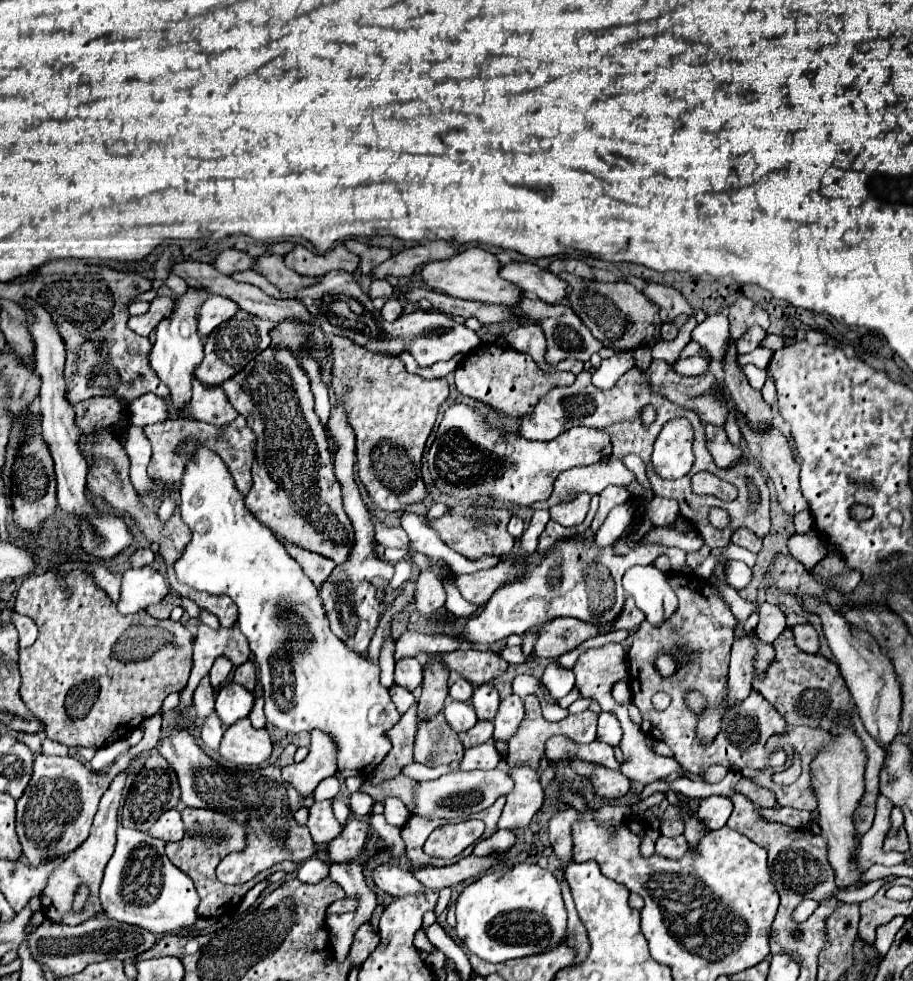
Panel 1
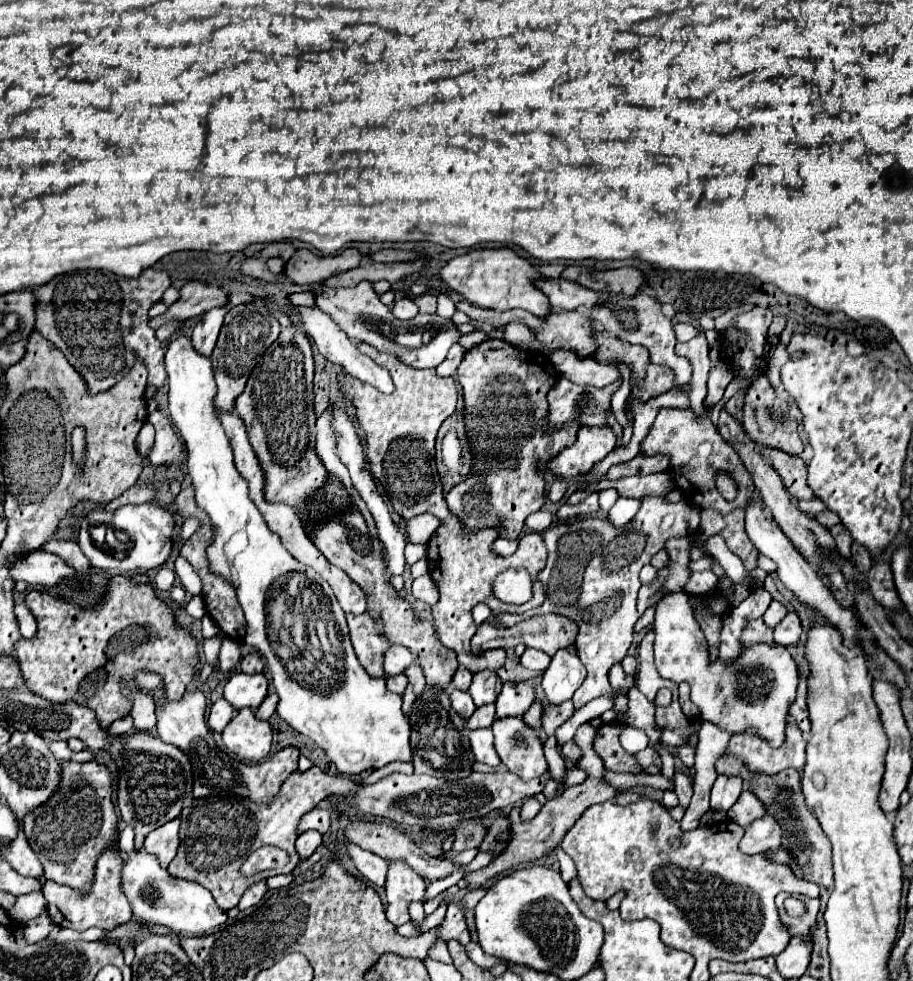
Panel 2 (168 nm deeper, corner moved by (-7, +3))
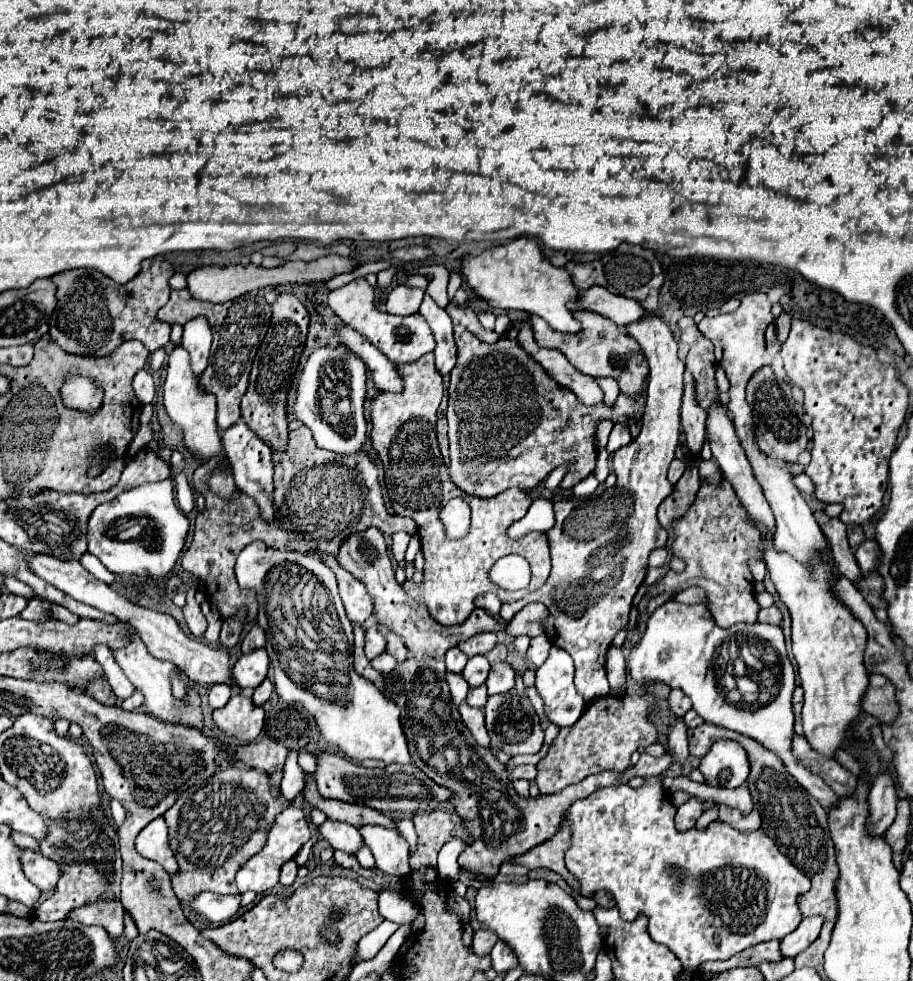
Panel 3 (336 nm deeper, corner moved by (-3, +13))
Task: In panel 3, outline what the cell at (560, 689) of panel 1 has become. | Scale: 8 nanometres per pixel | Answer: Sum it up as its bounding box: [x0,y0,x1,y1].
[535,645,585,727]

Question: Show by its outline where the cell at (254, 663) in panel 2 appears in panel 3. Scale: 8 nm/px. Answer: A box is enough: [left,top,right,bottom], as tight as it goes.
[243,625,265,655]

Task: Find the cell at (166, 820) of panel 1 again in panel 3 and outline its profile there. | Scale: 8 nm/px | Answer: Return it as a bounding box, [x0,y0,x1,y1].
[137,817,177,875]

